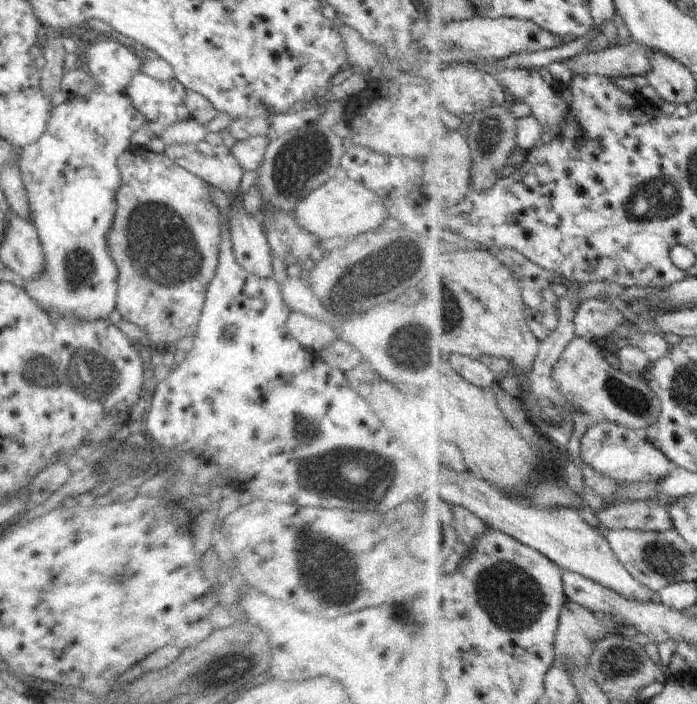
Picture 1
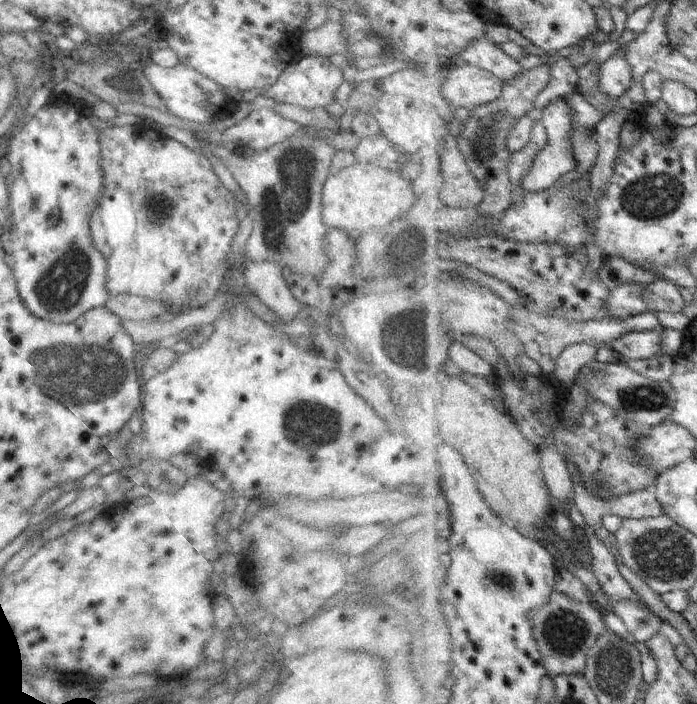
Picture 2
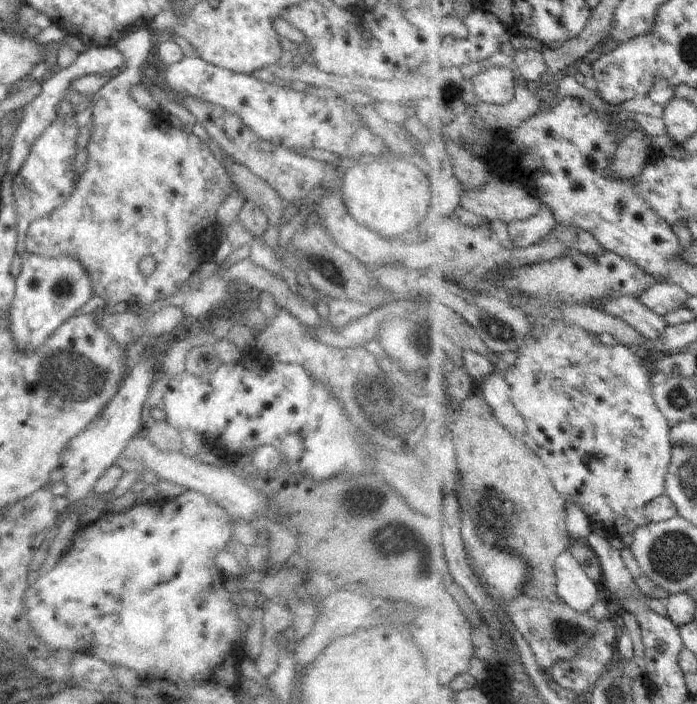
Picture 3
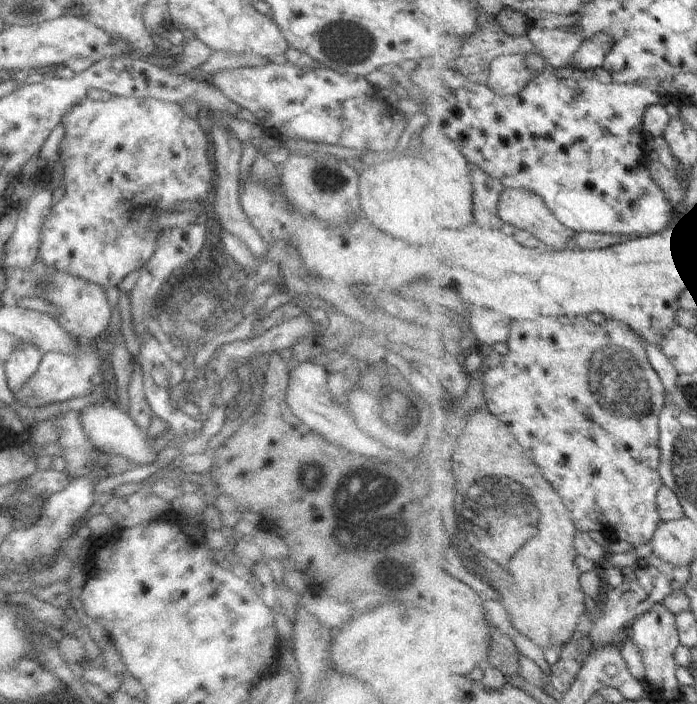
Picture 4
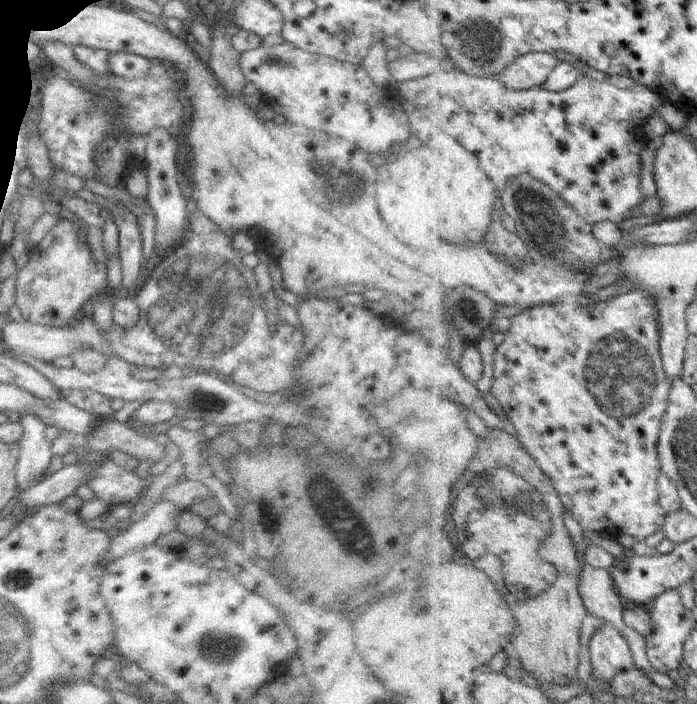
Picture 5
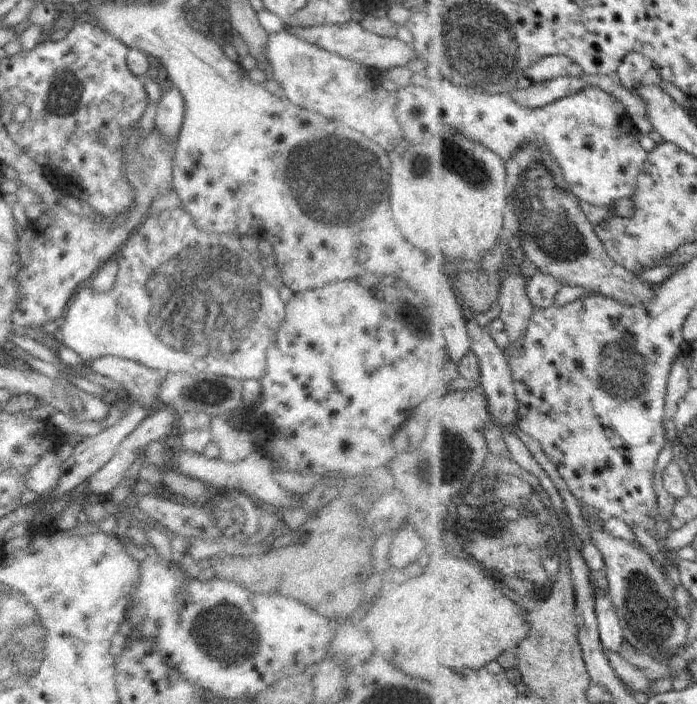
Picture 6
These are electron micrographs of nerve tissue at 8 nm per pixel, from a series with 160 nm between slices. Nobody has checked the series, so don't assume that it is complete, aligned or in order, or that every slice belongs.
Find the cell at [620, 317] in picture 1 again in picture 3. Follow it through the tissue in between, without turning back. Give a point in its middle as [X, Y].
[663, 298]

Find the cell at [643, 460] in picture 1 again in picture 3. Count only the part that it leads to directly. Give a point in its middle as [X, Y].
[693, 432]

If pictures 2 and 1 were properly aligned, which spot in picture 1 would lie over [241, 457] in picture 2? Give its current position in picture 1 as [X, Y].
[245, 461]

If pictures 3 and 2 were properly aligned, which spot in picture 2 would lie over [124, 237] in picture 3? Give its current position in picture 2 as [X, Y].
[120, 233]

